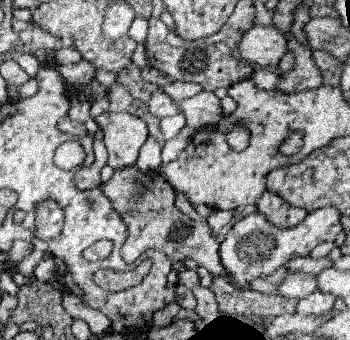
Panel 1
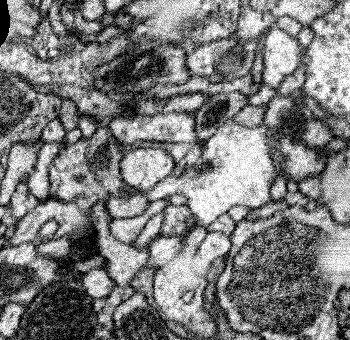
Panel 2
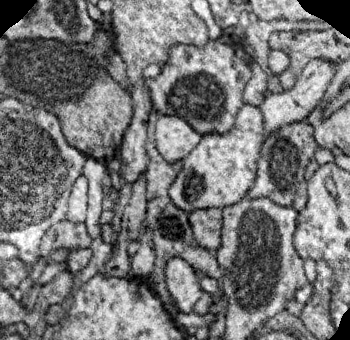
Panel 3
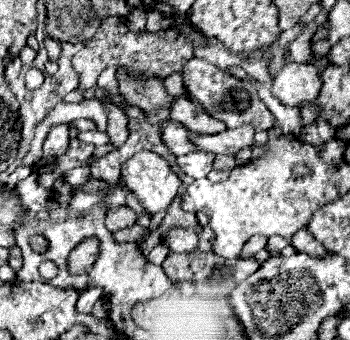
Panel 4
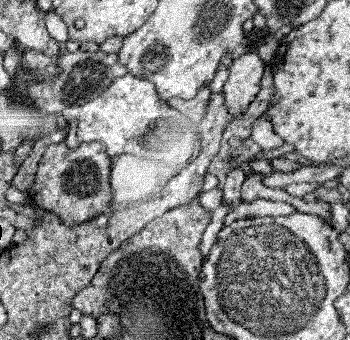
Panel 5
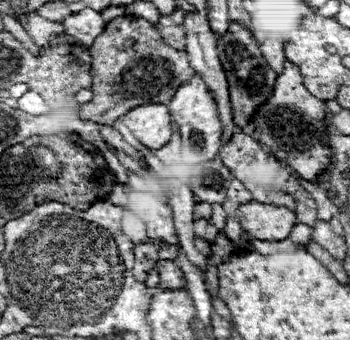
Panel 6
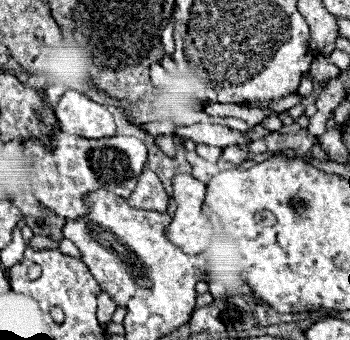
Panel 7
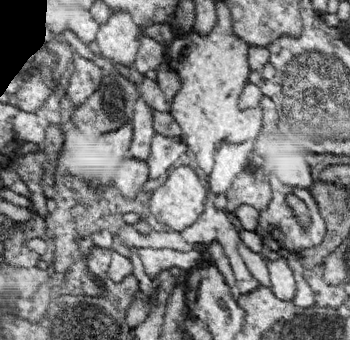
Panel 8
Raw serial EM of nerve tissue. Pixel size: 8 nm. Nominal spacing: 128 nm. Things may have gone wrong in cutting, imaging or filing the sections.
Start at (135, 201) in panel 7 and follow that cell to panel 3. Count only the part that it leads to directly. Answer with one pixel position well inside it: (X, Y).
(205, 223)

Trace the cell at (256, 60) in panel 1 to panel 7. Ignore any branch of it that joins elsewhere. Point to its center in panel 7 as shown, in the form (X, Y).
(190, 228)

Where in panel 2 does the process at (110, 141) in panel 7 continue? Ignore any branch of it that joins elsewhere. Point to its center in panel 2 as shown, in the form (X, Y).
(169, 127)

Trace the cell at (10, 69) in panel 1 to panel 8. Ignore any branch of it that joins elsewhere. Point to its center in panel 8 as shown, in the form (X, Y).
(121, 266)

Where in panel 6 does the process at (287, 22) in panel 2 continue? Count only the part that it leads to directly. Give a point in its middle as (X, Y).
(301, 235)

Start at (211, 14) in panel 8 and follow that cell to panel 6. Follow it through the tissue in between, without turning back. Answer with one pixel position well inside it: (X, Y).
(179, 195)

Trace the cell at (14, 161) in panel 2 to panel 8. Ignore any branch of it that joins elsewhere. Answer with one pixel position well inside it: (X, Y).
(138, 312)

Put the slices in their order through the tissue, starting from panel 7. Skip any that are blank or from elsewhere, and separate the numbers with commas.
7, 5, 3, 6, 2, 8, 4, 1

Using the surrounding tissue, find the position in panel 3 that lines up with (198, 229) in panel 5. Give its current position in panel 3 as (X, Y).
(93, 146)

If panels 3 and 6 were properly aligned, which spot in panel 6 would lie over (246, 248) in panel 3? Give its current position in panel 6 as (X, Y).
(275, 134)

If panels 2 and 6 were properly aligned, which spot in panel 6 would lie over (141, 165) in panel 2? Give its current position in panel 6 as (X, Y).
(160, 122)

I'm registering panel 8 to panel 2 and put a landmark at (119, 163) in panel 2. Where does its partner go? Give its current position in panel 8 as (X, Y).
(174, 226)

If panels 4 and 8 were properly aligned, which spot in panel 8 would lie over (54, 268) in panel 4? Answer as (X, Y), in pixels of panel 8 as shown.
(231, 307)

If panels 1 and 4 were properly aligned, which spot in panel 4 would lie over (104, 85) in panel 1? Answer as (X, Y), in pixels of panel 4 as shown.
(132, 122)

